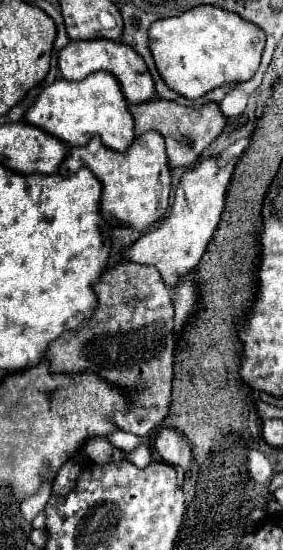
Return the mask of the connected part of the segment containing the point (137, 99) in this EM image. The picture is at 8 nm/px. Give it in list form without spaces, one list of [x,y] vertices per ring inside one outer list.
[[[92,39],[92,41],[72,41],[68,43],[60,55],[58,55],[58,67],[64,75],[64,79],[86,79],[88,75],[96,73],[96,71],[108,71],[112,73],[118,83],[122,85],[122,93],[124,97],[128,97],[130,103],[146,103],[146,101],[154,101],[156,99],[156,87],[154,87],[154,79],[144,63],[144,59],[130,47],[126,47],[126,43],[116,43],[110,39]]]

